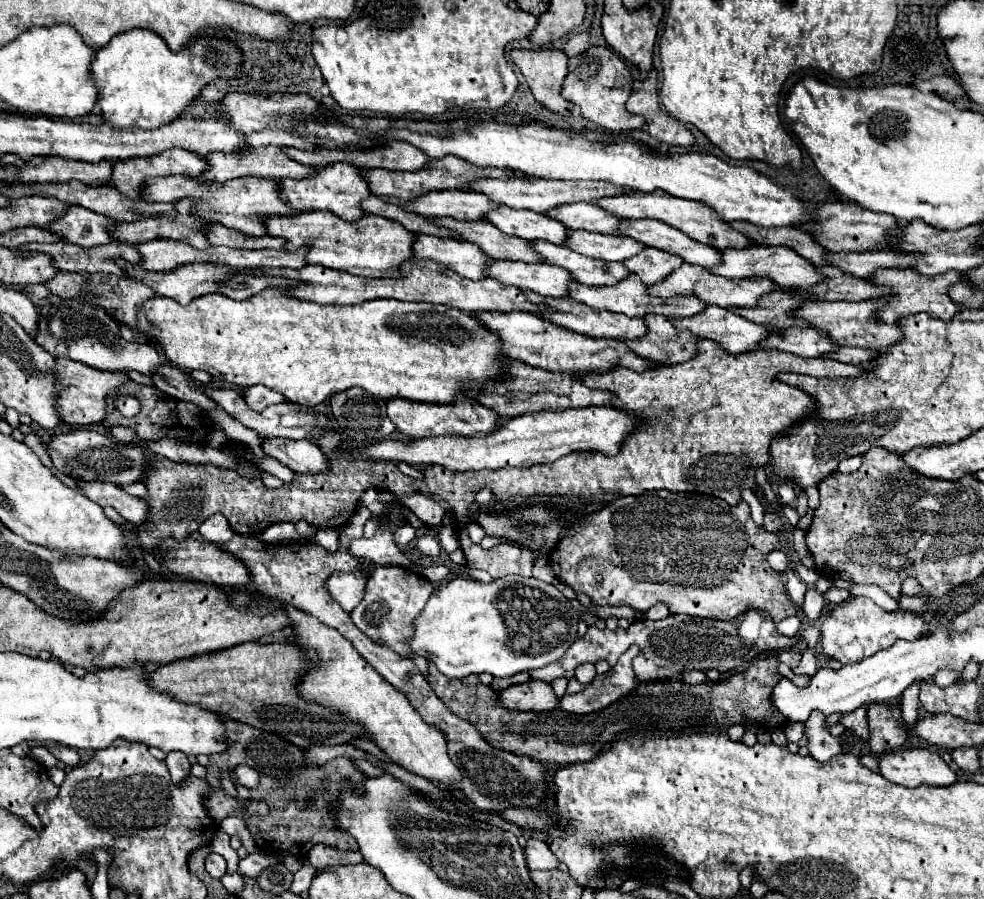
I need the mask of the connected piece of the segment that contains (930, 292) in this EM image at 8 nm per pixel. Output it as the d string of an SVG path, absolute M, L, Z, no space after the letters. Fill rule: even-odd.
M884 269L884 271L876 271L872 275L872 281L876 285L888 285L892 289L890 305L876 315L884 323L896 323L896 321L900 321L900 317L914 315L914 313L928 313L930 317L950 321L962 309L962 305L954 303L950 299L950 295L948 295L948 289L952 285L966 281L966 277L962 273L958 273L958 271L948 271L948 273L942 273L942 275L928 277L928 275L918 273L916 269Z

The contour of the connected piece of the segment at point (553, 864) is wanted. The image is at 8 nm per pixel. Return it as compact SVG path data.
M528 839L526 847L526 861L530 871L538 871L538 869L556 869L558 867L558 859L556 855L548 849L548 845L540 839Z

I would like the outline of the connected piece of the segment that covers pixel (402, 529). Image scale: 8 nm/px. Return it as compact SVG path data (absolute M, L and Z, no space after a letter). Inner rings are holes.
M406 521L406 523L398 525L396 531L394 531L394 543L400 545L400 547L406 547L414 539L414 533L416 533L416 529L414 529L412 523Z

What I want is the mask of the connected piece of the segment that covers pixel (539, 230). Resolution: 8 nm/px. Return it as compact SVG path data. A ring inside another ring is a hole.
M500 207L492 217L488 217L492 225L502 229L508 235L516 235L520 239L538 241L546 239L550 243L564 243L568 239L568 229L560 225L560 221L540 215L536 211L528 209L512 209L512 207Z

